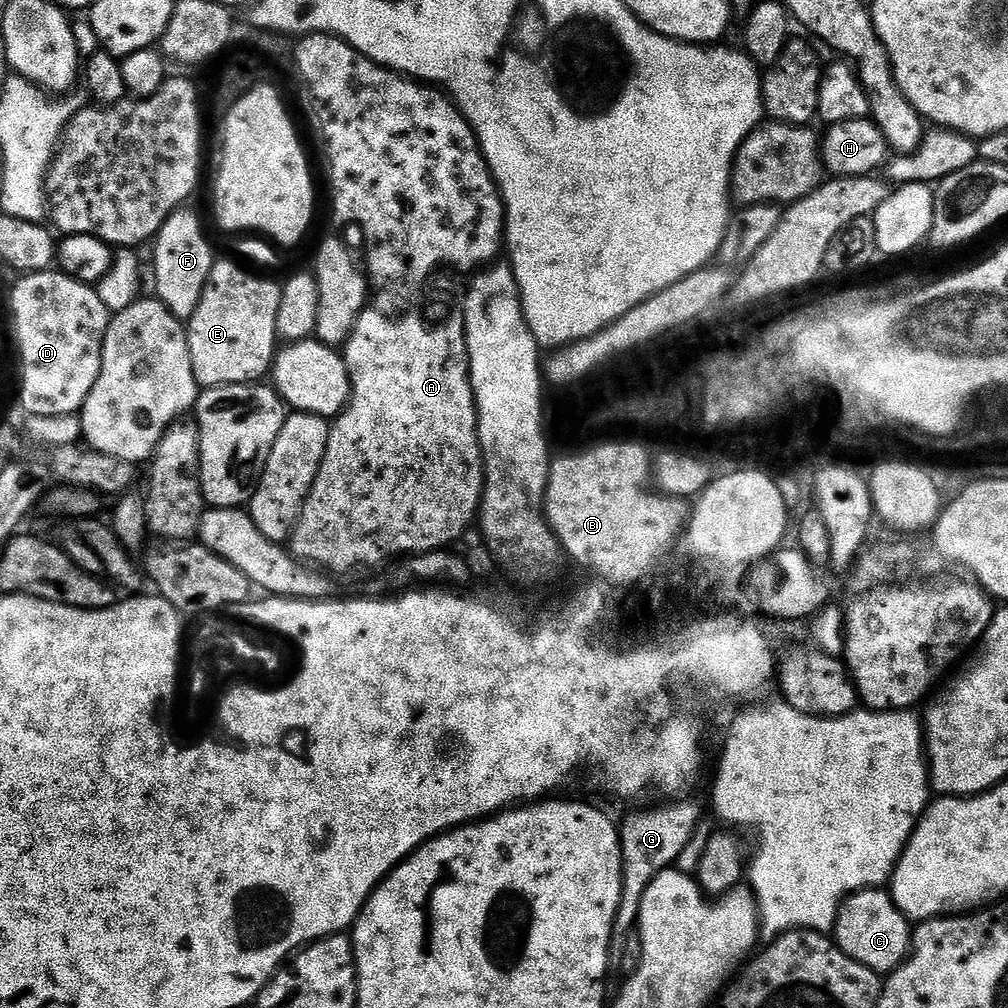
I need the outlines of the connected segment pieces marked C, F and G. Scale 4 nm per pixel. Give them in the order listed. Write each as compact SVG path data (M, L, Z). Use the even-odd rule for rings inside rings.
M883 887L864 888L853 892L841 904L834 939L851 960L862 962L862 966L877 974L891 974L908 959L908 953L912 951L913 931L908 917Z
M188 206L181 207L165 220L160 228L159 236L155 237L154 245L156 244L156 249L152 252L152 272L156 275L155 295L177 318L185 322L194 314L194 310L198 310L202 290L210 278L214 263L212 248L208 245L207 238L204 237L204 228L200 225L199 218L190 209L191 207Z
M684 798L672 802L669 808L656 808L653 812L632 812L619 825L620 849L624 855L624 885L622 898L618 906L618 914L612 927L611 959L619 962L624 957L624 944L633 935L640 922L640 903L642 894L646 894L646 886L654 882L658 873L673 867L676 860L686 850L686 842L694 834L694 830L702 823L700 808L692 798Z

